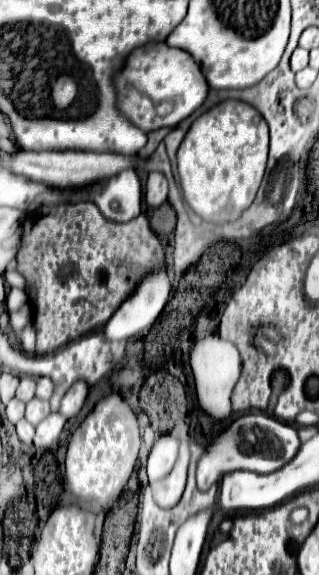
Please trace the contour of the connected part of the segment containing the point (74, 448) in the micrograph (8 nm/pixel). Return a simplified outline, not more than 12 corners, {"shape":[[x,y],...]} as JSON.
{"shape":[[112,393],[72,433],[66,483],[112,507],[140,449],[134,411]]}

